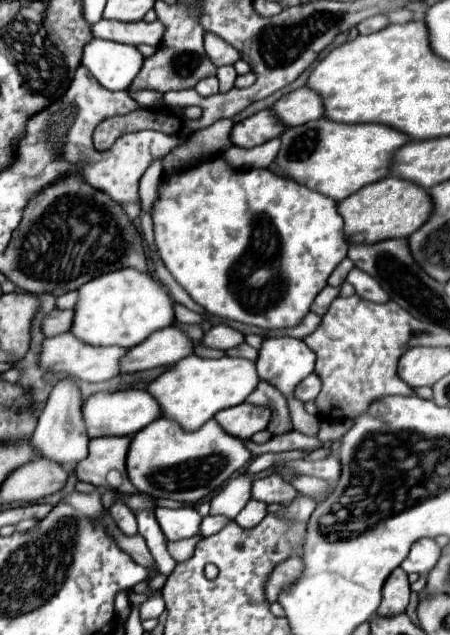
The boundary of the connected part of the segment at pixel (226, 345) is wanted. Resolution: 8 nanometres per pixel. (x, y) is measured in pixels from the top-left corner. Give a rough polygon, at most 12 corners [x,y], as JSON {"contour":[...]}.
{"contour":[[216,325],[204,333],[200,345],[228,351],[244,343],[232,327]]}

